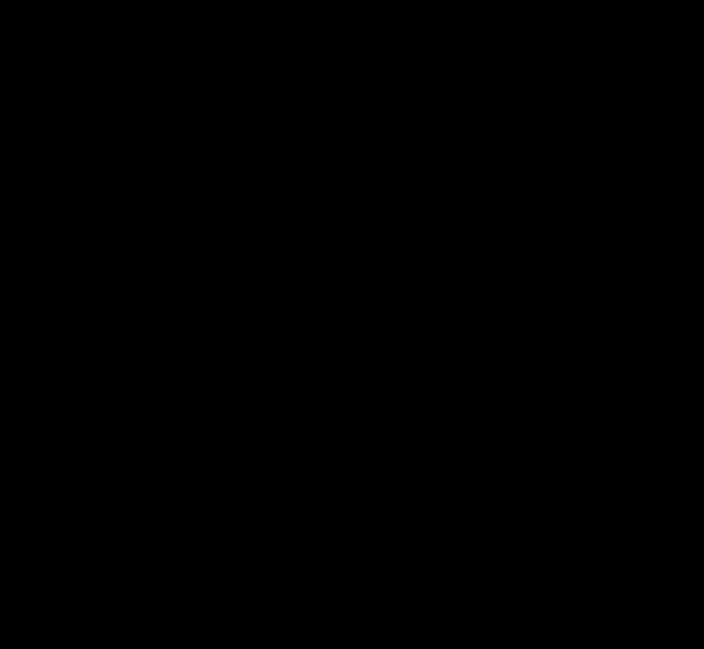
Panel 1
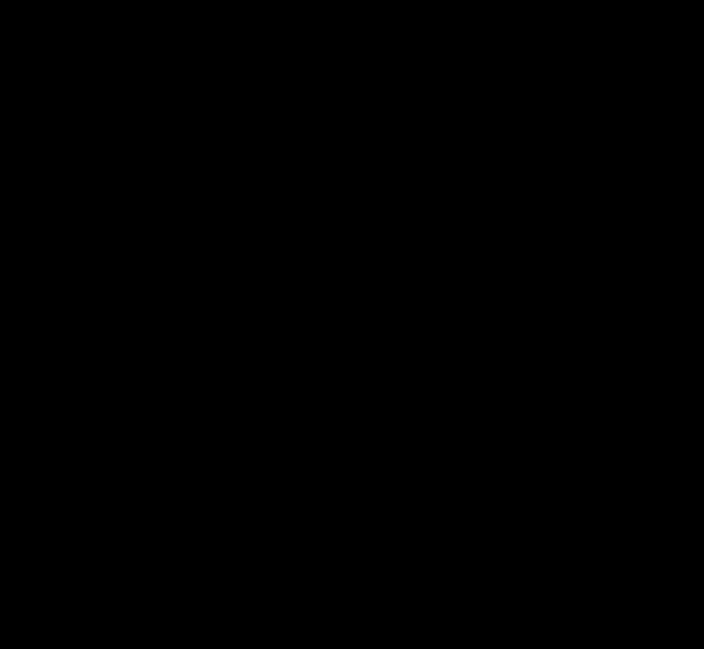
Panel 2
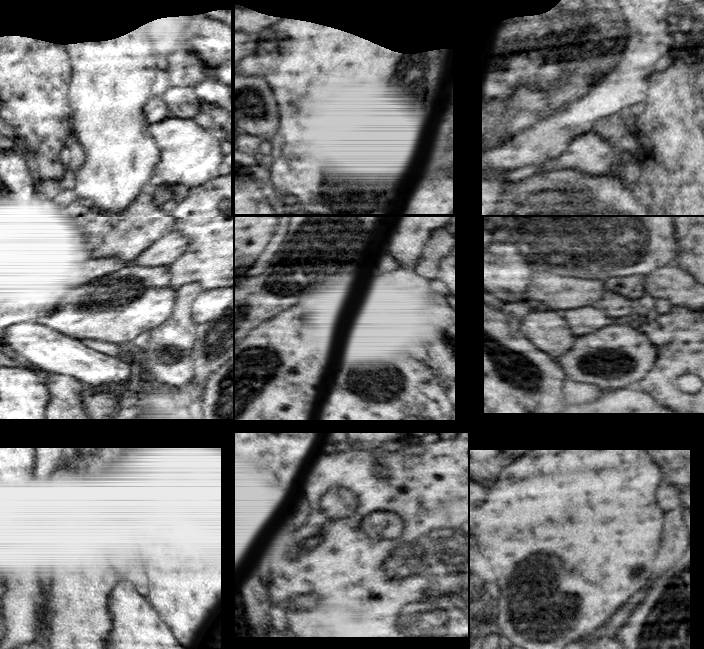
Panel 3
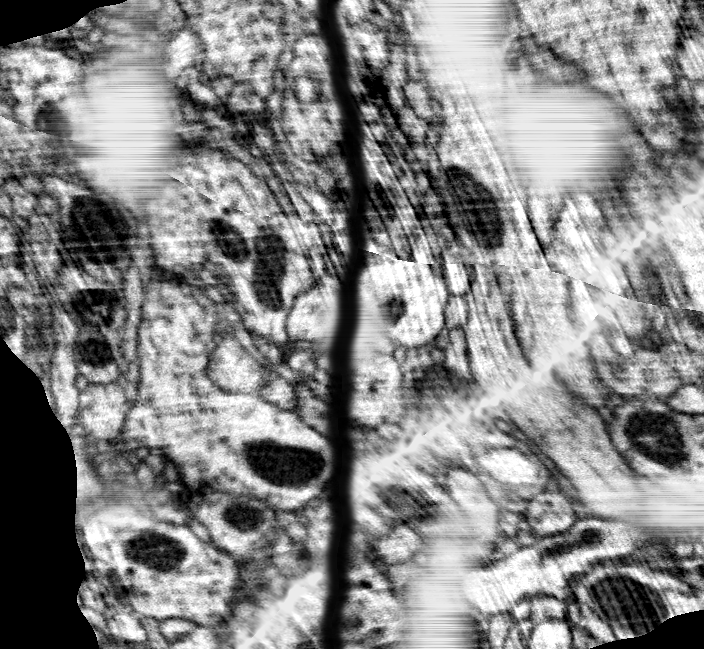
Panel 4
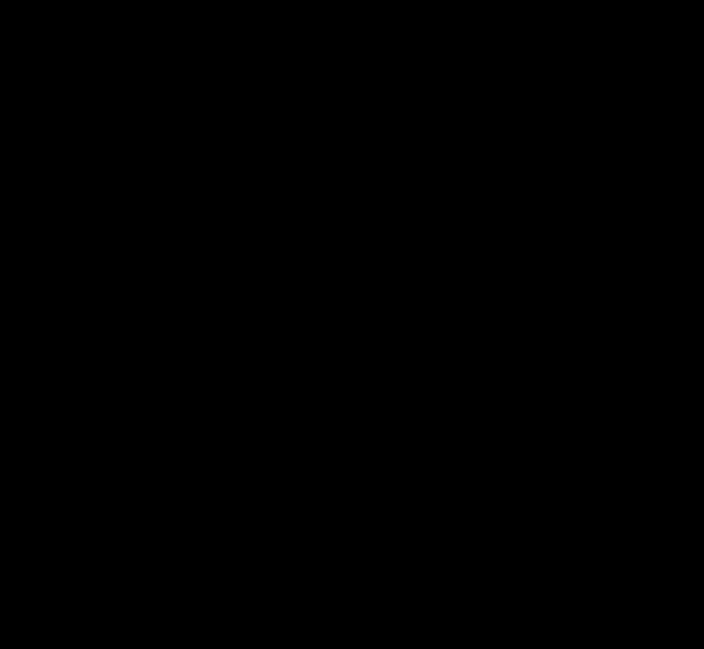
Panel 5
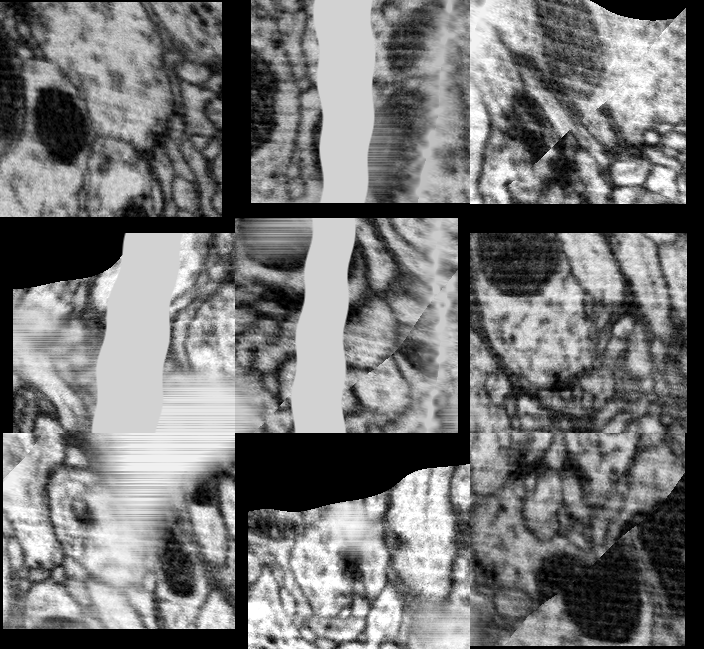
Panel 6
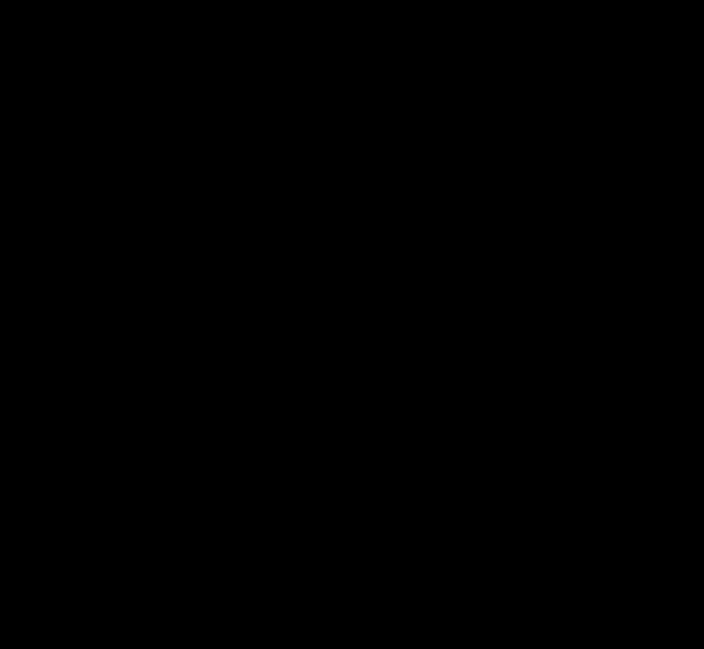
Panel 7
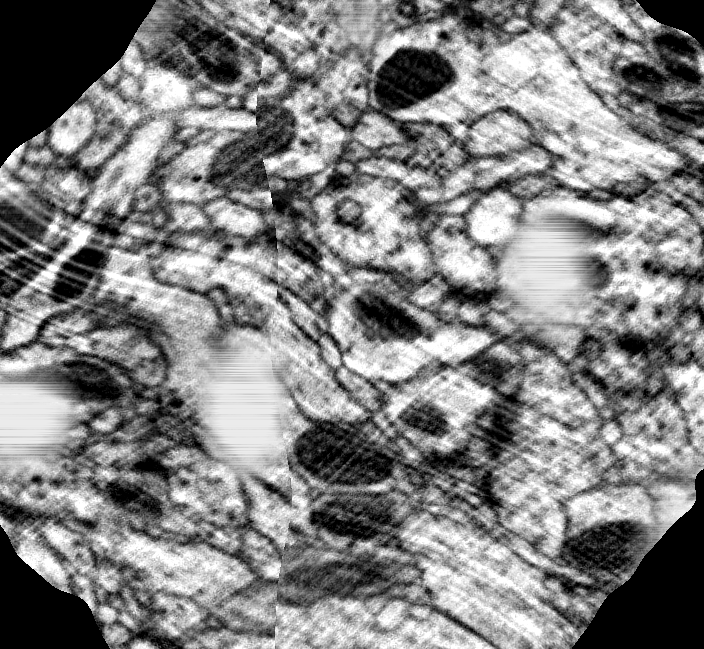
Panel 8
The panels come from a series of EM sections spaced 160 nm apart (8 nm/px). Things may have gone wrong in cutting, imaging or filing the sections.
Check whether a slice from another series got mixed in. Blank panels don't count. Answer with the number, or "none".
3

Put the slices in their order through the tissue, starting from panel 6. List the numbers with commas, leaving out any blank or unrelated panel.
6, 4, 8

